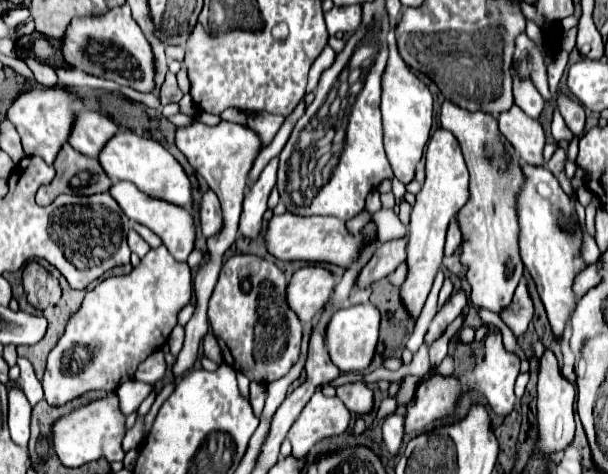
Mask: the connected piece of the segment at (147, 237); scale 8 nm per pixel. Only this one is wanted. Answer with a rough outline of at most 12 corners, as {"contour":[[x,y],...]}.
{"contour":[[134,223],[134,231],[150,245],[158,247],[162,243],[148,227]]}

